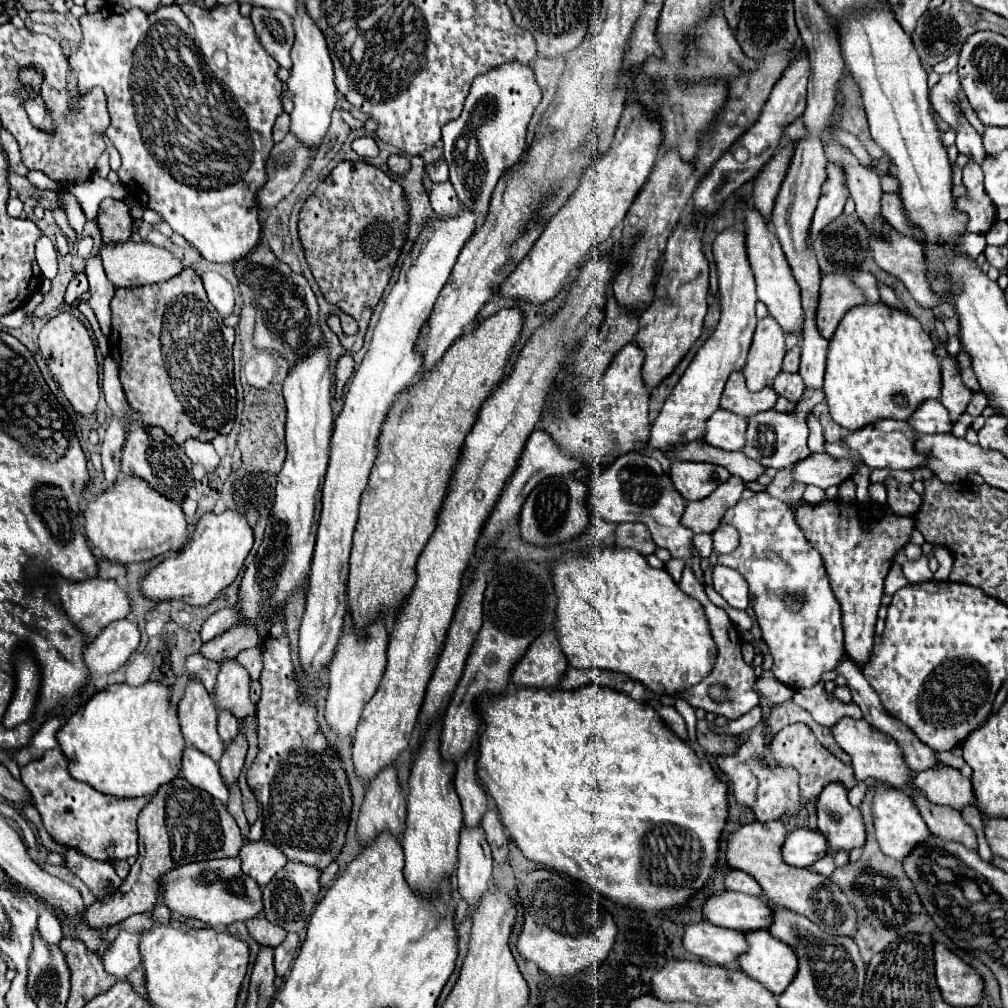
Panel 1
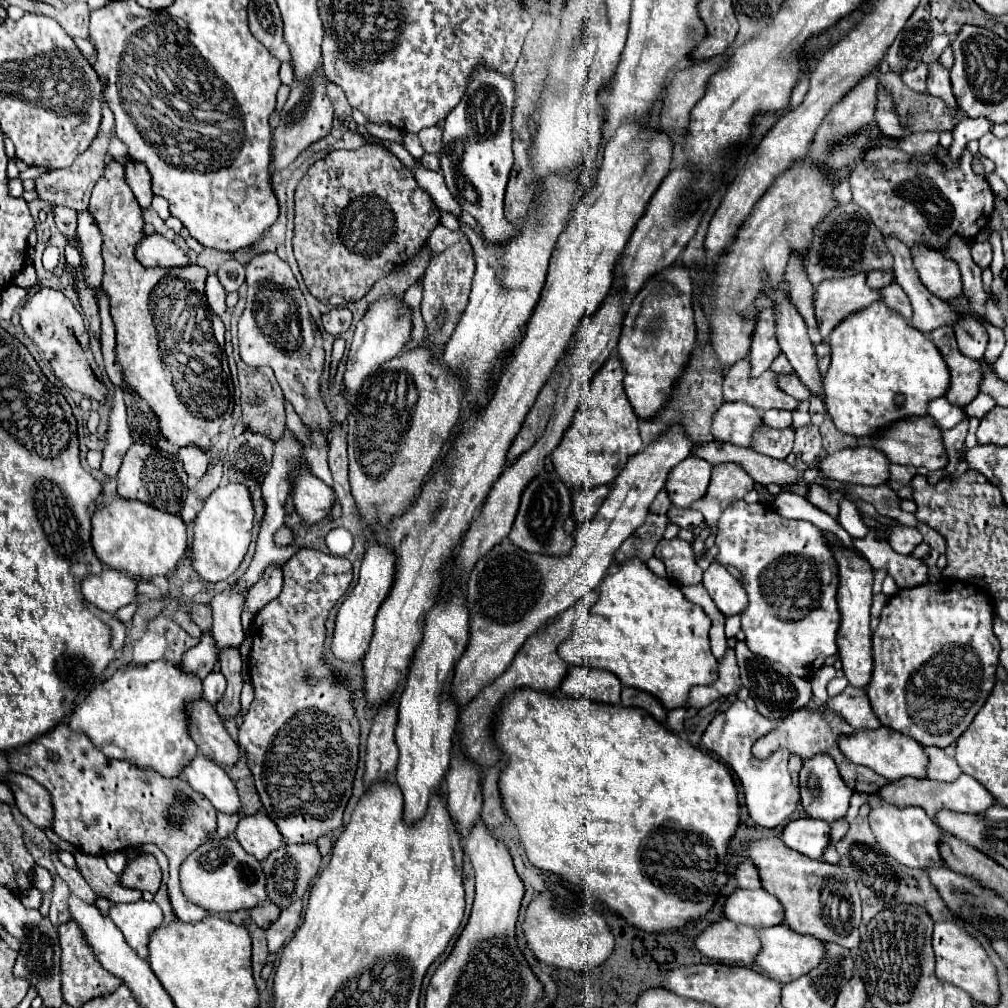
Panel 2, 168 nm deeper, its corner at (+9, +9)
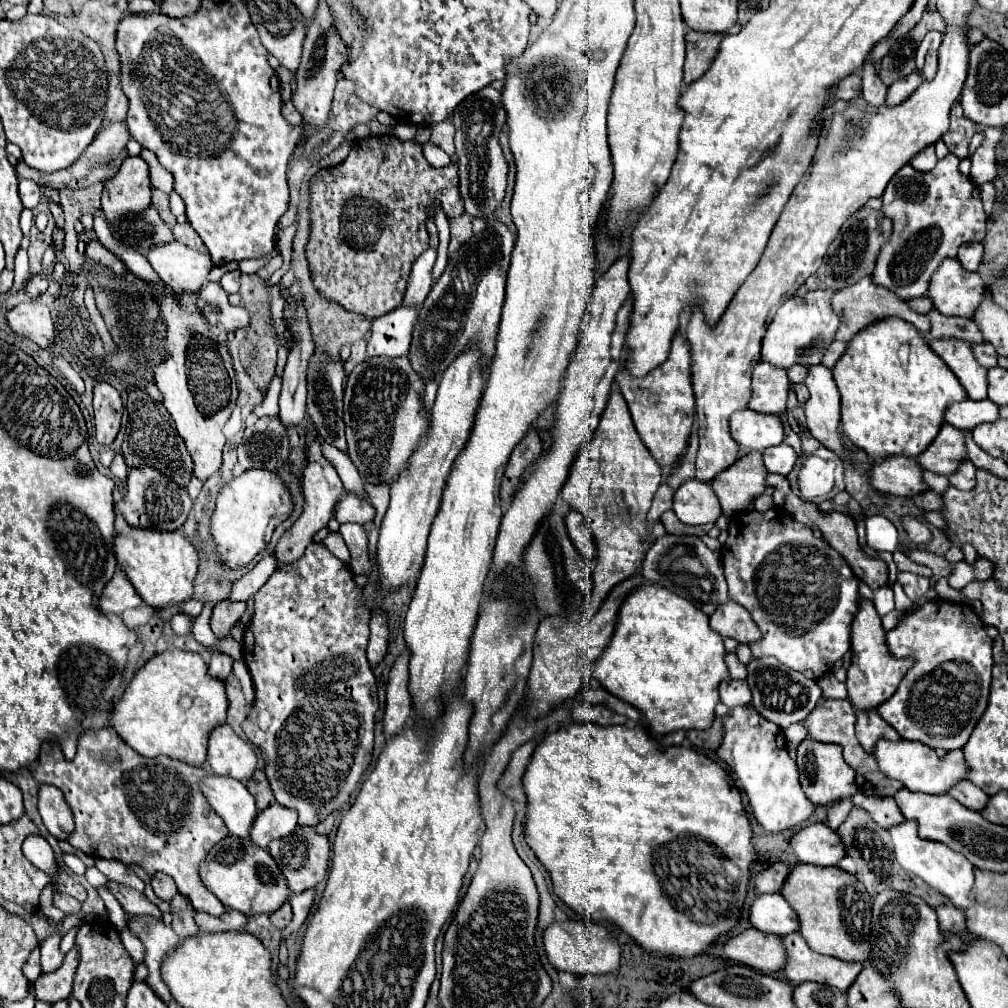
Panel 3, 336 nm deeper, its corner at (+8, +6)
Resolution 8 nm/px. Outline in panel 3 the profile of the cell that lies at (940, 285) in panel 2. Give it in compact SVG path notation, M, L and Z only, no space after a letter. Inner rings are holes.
M956 258L944 259L935 271L929 297L935 301L935 309L943 315L973 317L975 307L983 301L989 285L978 272L968 272Z

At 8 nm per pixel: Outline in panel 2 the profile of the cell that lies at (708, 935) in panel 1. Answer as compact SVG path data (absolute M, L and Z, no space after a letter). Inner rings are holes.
M726 918L706 926L696 936L694 944L700 950L700 954L712 960L726 964L742 964L742 966L752 966L754 956L760 950L756 928L734 924Z

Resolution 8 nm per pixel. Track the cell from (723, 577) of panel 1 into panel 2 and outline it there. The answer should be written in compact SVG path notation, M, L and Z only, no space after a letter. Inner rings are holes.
M712 562L708 566L708 570L704 572L702 584L704 584L704 588L712 596L714 604L718 606L718 610L724 616L742 614L742 610L748 604L744 586L724 566L720 566L720 564Z

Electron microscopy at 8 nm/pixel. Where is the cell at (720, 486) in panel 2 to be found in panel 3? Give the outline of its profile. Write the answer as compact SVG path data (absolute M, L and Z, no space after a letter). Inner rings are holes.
M741 449L741 457L711 483L715 495L721 501L723 515L737 515L749 503L753 503L767 489L767 469L763 465L763 453L755 449Z

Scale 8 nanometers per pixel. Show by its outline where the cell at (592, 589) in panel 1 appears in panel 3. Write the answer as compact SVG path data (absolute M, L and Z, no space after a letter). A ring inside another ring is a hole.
M643 585L625 597L615 633L597 663L591 665L591 675L611 695L639 709L653 735L667 735L679 729L709 729L715 719L715 705L719 703L719 685L731 679L725 663L723 637L709 627L709 617L687 599L655 585Z

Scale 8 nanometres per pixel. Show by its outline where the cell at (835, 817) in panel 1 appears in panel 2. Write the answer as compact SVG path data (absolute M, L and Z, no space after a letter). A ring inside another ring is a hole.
M818 754L810 760L806 760L802 764L800 770L800 798L802 798L802 806L806 810L808 816L818 818L818 820L826 820L826 822L834 822L846 816L848 808L850 808L850 800L852 800L852 790L846 786L846 782L842 782L842 776L838 774L838 768L834 764L834 760L830 756Z

